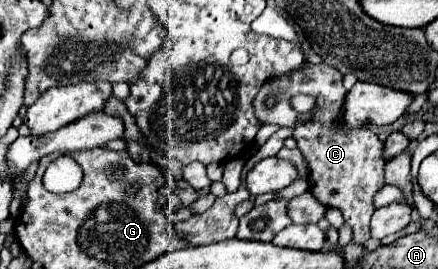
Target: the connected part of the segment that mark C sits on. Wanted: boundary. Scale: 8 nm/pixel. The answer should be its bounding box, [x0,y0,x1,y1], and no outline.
[253,62,385,245]

